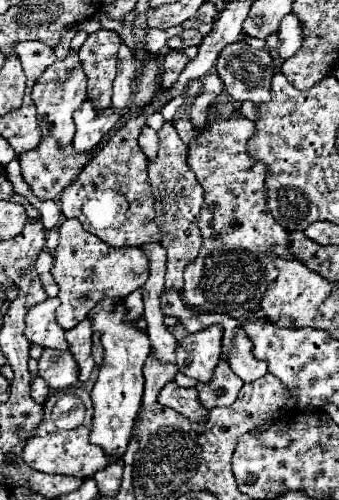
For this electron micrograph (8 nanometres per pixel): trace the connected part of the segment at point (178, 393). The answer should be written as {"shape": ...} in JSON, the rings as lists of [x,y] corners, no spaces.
{"shape":[[[175,381],[165,383],[165,387],[159,391],[157,401],[159,401],[163,407],[169,407],[169,409],[185,415],[185,417],[191,419],[193,423],[201,423],[201,421],[205,421],[207,415],[209,415],[209,409],[205,409],[205,407],[201,405],[195,387],[183,389],[183,387],[179,387]]]}

